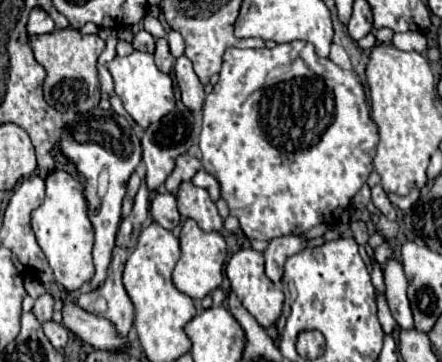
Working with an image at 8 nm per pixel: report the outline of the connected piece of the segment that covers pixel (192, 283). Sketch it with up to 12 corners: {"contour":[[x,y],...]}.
{"contour":[[183,223],[173,283],[203,299],[223,283],[221,233]]}

